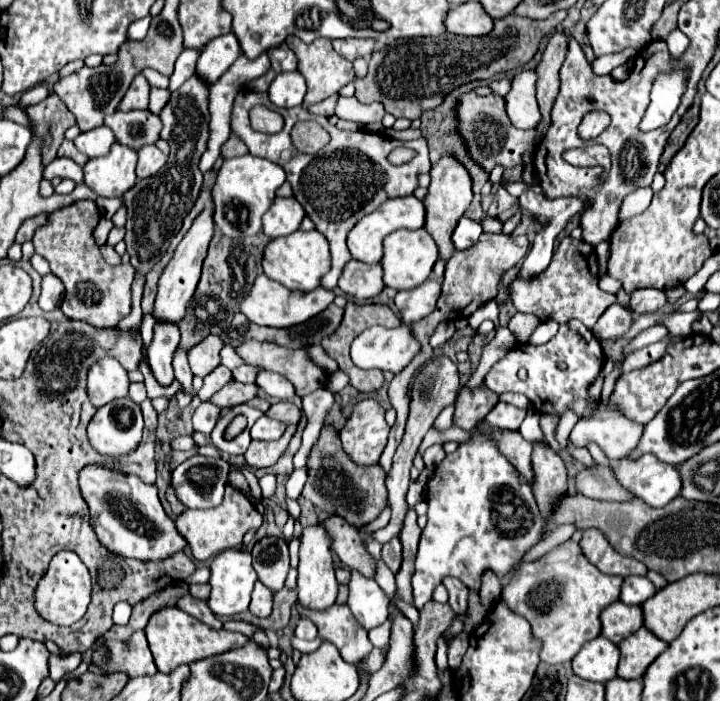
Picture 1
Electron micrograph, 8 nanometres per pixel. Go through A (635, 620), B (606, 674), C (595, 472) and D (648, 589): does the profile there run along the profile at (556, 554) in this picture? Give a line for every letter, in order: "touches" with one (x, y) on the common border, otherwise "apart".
A: touches (601, 612)
B: touches (582, 645)
C: apart
D: touches (619, 588)

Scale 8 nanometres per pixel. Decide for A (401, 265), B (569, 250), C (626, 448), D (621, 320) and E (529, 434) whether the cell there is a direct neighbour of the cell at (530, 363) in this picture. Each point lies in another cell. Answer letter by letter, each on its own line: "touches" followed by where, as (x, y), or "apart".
A: apart
B: touches (579, 321)
C: touches (588, 417)
D: touches (595, 334)
E: touches (536, 409)

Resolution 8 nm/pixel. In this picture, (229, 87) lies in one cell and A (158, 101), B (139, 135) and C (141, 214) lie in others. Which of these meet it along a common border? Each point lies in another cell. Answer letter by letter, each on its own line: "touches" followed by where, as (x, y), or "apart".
A: apart
B: apart
C: touches (208, 131)

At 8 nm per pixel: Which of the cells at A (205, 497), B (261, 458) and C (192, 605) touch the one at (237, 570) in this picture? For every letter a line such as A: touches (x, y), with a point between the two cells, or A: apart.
A: apart
B: apart
C: touches (209, 608)

